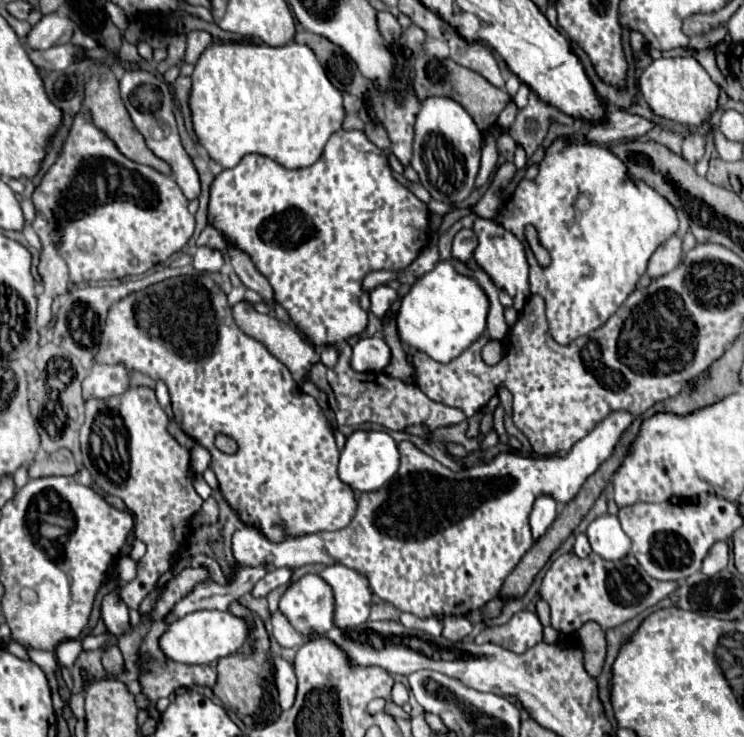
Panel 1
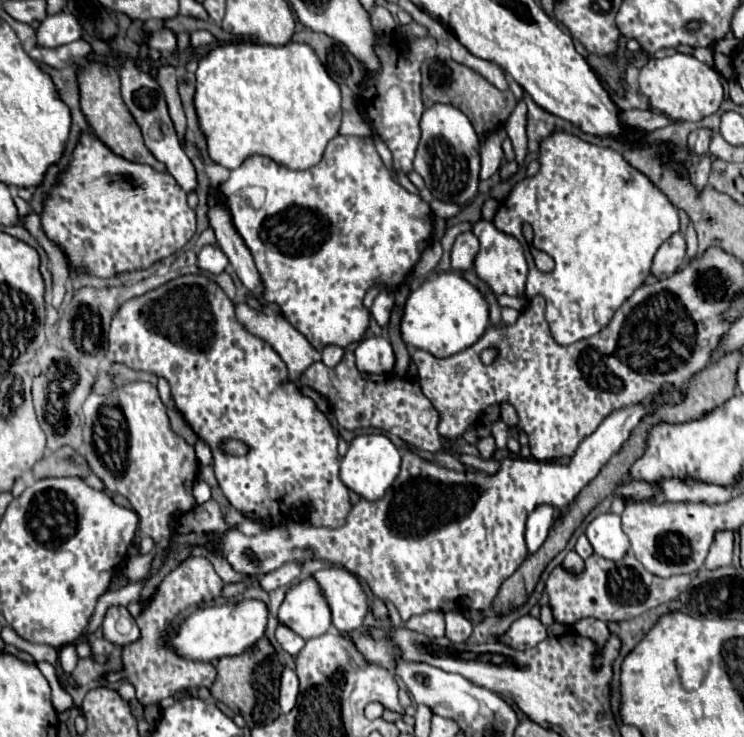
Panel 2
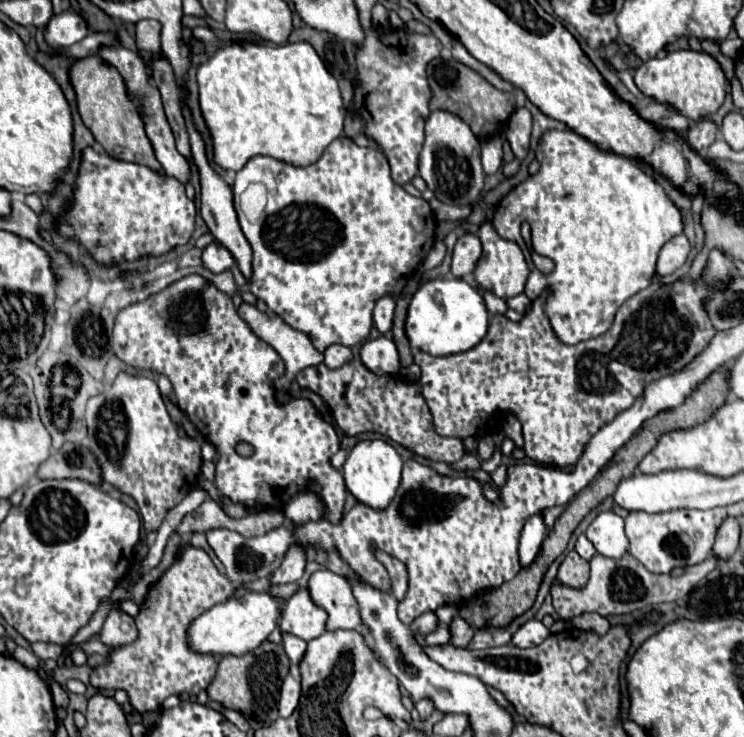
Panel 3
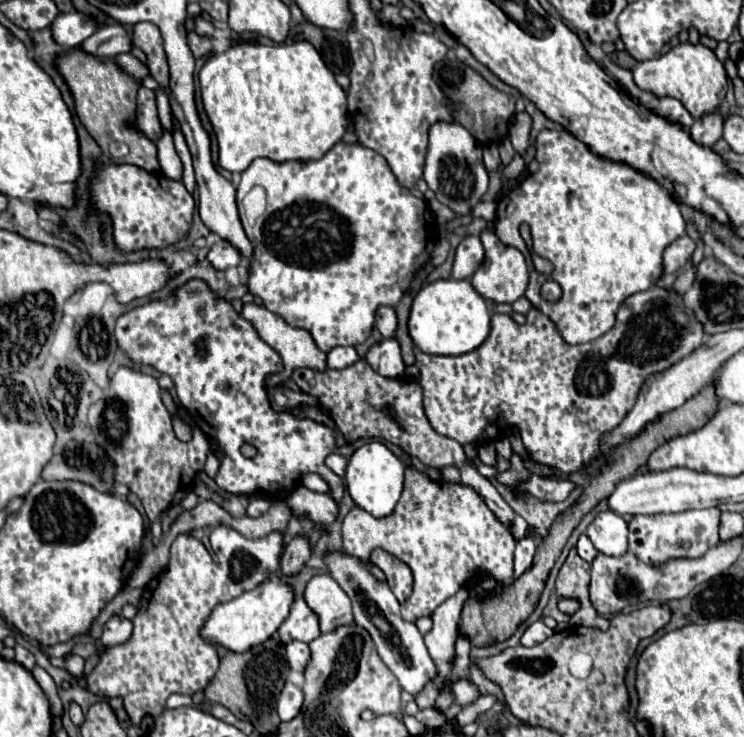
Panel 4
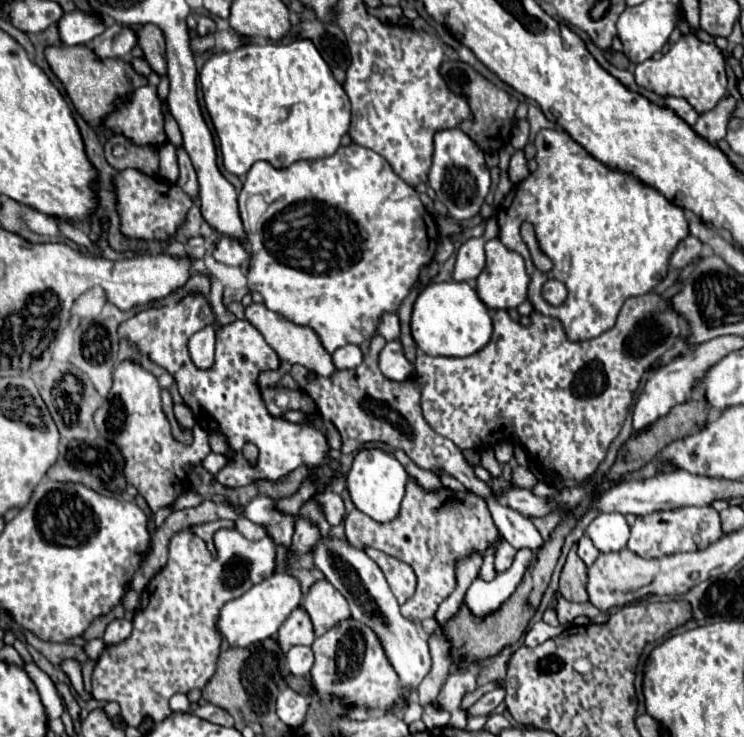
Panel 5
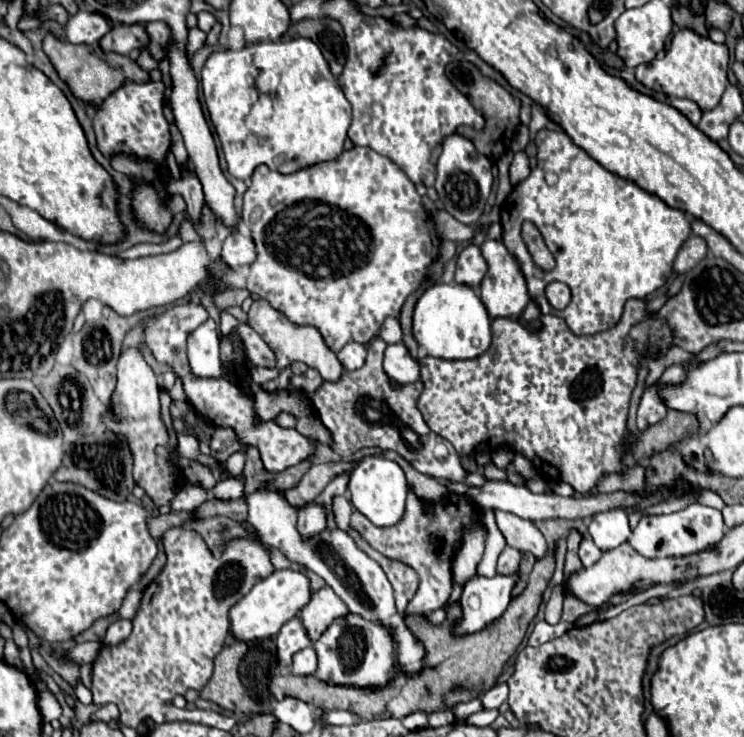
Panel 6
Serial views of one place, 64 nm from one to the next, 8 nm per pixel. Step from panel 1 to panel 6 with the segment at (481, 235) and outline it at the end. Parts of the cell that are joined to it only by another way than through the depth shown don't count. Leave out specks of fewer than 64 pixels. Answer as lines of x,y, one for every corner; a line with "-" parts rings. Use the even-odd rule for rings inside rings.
484,240
482,254
488,262
488,272
480,282
480,300
484,302
484,306
492,318
498,318
498,316
518,318
522,314
522,308
526,308
526,304
530,302
530,296
526,290
526,280
524,280
518,260
506,250
506,246
500,240

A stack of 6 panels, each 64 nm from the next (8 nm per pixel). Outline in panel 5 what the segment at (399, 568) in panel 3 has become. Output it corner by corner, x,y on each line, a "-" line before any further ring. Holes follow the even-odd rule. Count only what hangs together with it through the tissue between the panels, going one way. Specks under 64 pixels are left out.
366,548
366,554
378,564
378,568
384,572
396,600
400,604
404,604
412,594
414,594
414,588
416,588
416,576
414,576
414,570
406,564
406,562
400,562
380,550
374,550
374,548

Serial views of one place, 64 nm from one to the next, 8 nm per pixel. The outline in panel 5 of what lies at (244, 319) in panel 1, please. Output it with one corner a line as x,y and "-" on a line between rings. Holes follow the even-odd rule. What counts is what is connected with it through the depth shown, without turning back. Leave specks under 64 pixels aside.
250,304
250,306
246,308
244,316
246,316
246,320
264,336
264,340
274,348
274,352
276,352
278,358
280,358
280,368
278,368
278,370
274,370
274,372
262,372
262,374
260,374
258,382
260,382
262,388
274,386
284,374
290,372
290,368
292,368
294,364
302,364
302,366
306,366
308,370
312,370
312,372
316,372
316,374
320,374
320,376
330,376
332,372
336,372
336,368
334,368
334,364
332,364
332,356
322,348
322,344
320,344
320,340
318,340
318,336
316,336
316,332
314,332
312,328
298,326
298,324
286,320
284,316
280,316
280,314
272,312
272,310
268,310
264,304

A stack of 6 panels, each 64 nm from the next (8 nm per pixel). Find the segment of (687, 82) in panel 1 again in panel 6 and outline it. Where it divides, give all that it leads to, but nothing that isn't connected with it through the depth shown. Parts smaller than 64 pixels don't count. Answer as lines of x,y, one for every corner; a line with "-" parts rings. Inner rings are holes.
680,30
672,38
672,46
668,48
662,60
652,60
636,66
636,80
654,92
662,92
666,96
688,98
696,102
702,110
712,110
726,86
728,86
728,48
724,44
714,44
708,38
698,36
692,30

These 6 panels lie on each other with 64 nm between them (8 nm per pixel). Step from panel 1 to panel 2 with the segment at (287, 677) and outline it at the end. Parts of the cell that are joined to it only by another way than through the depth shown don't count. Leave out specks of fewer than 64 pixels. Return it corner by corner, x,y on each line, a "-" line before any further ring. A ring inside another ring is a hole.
284,666
282,678
280,678
280,708
284,714
294,708
296,696
298,696
298,676
294,670

